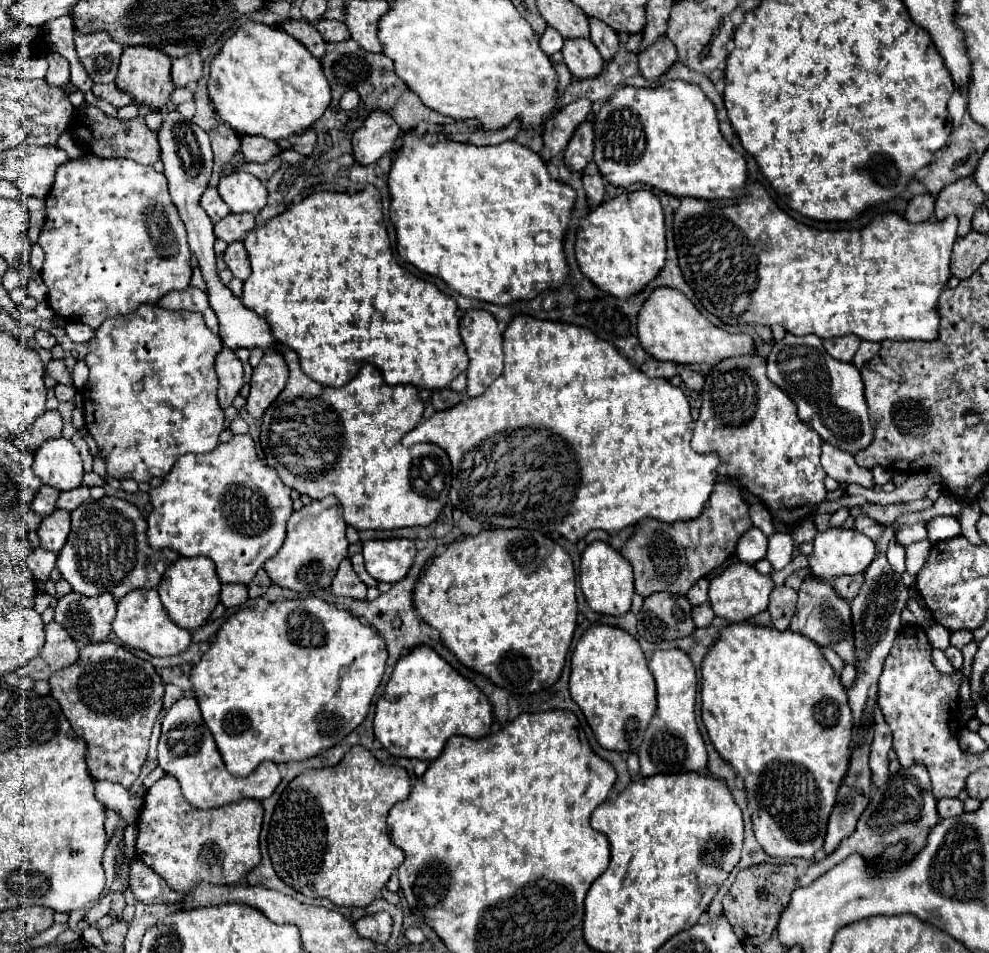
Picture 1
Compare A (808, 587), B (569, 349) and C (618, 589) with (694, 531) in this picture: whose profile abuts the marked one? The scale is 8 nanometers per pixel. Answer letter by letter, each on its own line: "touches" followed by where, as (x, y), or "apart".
A: apart
B: touches (680, 520)
C: touches (632, 569)

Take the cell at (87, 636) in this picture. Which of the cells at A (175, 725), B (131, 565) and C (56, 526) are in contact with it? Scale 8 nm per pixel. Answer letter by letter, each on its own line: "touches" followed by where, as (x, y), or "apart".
A: apart
B: touches (95, 595)
C: apart

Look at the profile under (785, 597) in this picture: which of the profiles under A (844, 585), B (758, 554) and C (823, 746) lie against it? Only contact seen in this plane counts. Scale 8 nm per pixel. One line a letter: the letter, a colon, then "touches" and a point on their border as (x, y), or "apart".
A: apart
B: apart
C: touches (778, 629)

